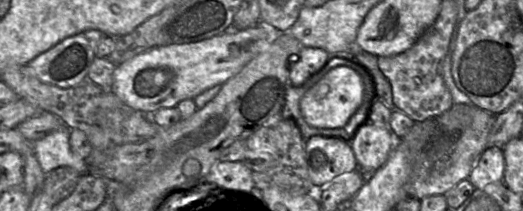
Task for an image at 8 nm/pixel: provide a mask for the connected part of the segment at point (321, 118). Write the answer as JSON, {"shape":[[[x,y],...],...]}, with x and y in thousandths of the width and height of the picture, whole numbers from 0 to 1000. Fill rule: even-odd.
{"shape":[[[646,313],[633,327],[623,355],[620,355],[600,408],[597,408],[574,474],[574,526],[595,602],[610,611],[642,611],[654,607],[663,569],[683,540],[688,512],[694,502],[700,474],[704,422],[704,393],[700,365],[690,332],[681,341],[679,332],[662,318]]]}

